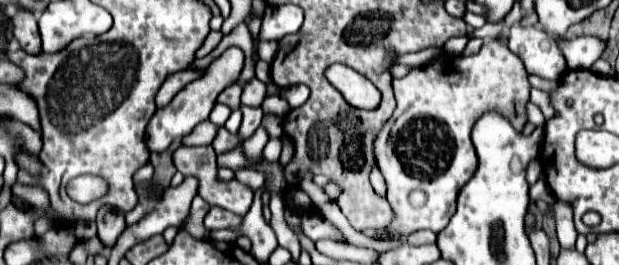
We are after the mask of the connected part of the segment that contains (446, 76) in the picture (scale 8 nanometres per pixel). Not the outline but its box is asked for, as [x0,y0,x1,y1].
[374,40,530,236]

